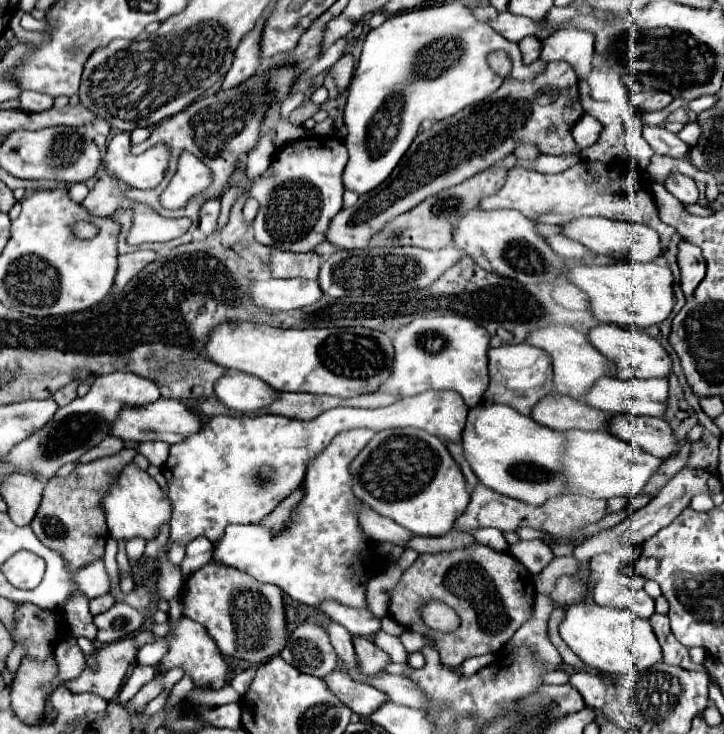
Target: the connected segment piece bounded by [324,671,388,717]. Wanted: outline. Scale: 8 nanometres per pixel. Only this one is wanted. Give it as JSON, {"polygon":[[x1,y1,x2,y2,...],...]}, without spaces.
{"polygon":[[334,671,334,673,326,675,324,681,332,689,332,693,338,695,338,699,342,703,346,703,354,713,358,713,362,717,372,715,380,705,384,705,388,701,386,693,374,689,372,685,354,681,346,671]]}

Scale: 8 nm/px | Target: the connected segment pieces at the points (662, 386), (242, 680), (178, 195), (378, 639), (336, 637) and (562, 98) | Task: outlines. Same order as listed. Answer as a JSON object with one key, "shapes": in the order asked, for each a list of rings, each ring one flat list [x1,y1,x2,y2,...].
{"shapes":[[[602,377,600,381,596,381,594,389,590,389,590,393,586,393,584,401,604,413,610,415,618,415,618,413,630,413,630,415,656,415,662,417,668,411,668,397,670,397,670,387,668,387,668,377,652,377,642,381,640,377,632,377,638,379,616,379,616,377]],[[248,667,248,669,240,671,240,673,230,681,230,685,238,691,240,697,244,697,244,695,248,693,250,683,252,683,252,679,254,679,254,673,256,673,256,667]],[[184,151,178,159,178,169,160,195,160,205,166,209,180,209,192,197,204,193,212,185,212,171,198,157]],[[380,631,380,633,374,637,374,643,376,643,382,651,386,651,394,663,406,663,406,661,408,661,408,651,404,649,404,645,400,643,398,637]],[[328,623,326,625,328,633,330,633,330,641,338,653,338,659,348,667,348,669,356,669,358,667,358,657,354,653,354,645,352,645,352,635,338,623]],[[564,61,548,63,546,71,532,81,520,83,506,79,506,83,486,101,470,105,470,109,462,109,462,113,448,117,446,121,434,123,430,131,418,133,406,155,400,159,400,165,380,187,360,195,354,207,342,209,342,213,334,217,328,241,340,249,368,247,370,239,380,233,388,221,414,209,426,197,492,167,496,161,510,155,518,143,534,141,540,153,546,155,572,155,578,147,570,129,584,115,578,95,578,77]]]}

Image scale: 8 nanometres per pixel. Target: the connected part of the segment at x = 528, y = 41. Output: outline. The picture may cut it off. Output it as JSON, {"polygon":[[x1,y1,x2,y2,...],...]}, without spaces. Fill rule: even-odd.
{"polygon":[[528,36,522,39,518,45,522,53,523,62,526,65,533,63,539,58,542,48,542,45,540,45,540,39]]}

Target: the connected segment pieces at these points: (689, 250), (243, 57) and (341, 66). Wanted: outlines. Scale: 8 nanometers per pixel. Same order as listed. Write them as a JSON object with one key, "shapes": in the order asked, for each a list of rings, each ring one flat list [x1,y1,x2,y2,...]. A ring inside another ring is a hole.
{"shapes":[[[682,241,678,245,678,265,682,271,682,291,686,297,692,297,694,289,706,275,706,261,702,257,702,251,698,245,692,245,688,241]],[[258,21,258,25,246,33,246,37,240,41,236,53,234,53,234,63,230,67,230,71,224,77,222,89,230,89,234,85,240,85,242,81,246,81,246,77,250,77,258,65,260,65,260,37,262,37,262,21]],[[352,53,344,55,344,57,332,67,332,77,334,77,334,83,336,83,340,95,348,89,350,79,352,79,352,73,354,73,354,57,352,57]]]}

